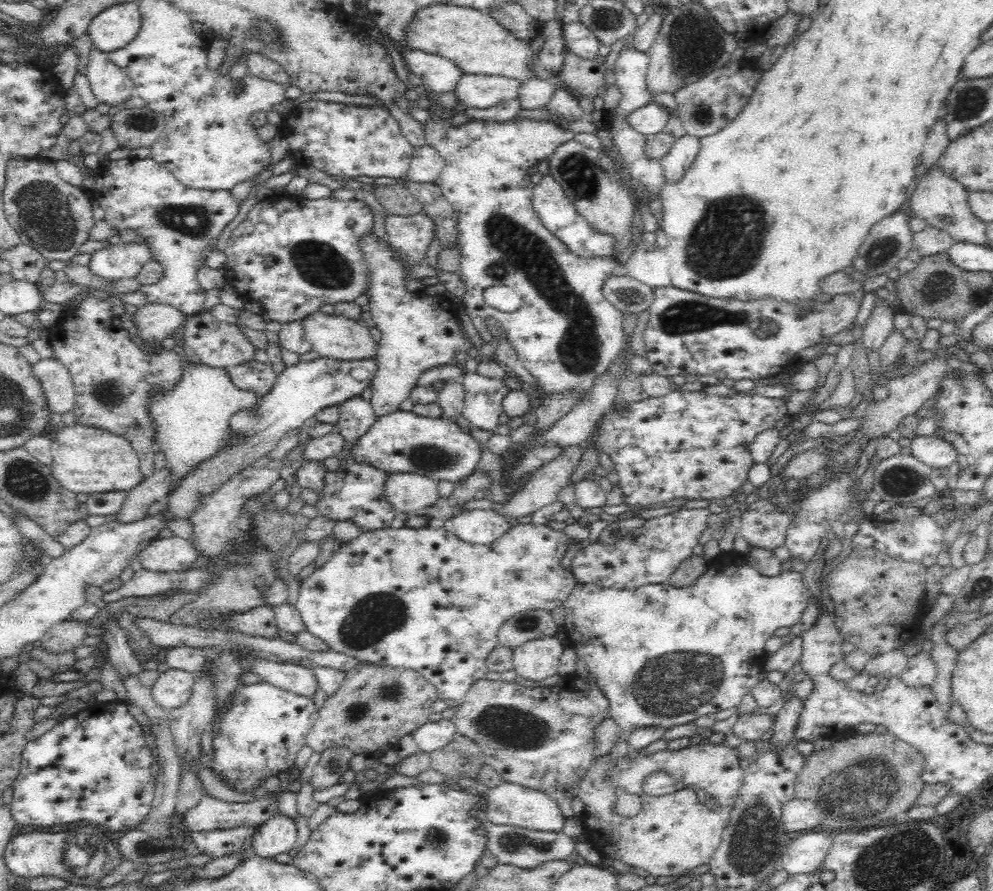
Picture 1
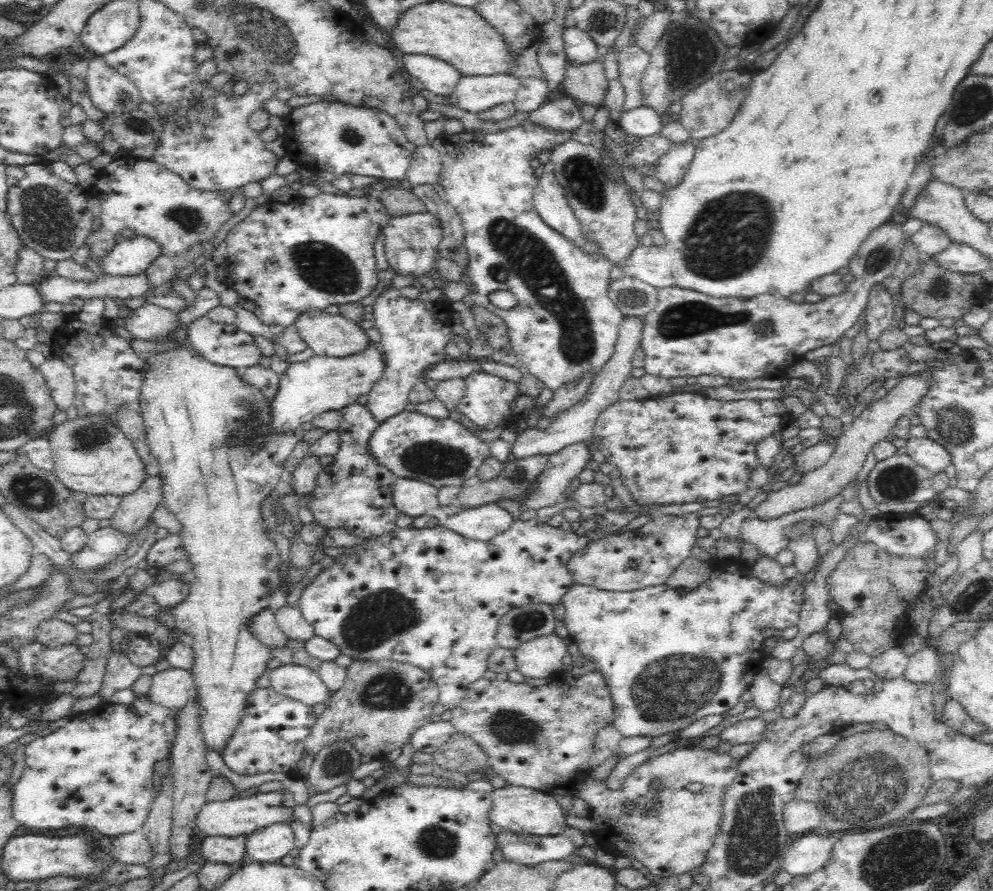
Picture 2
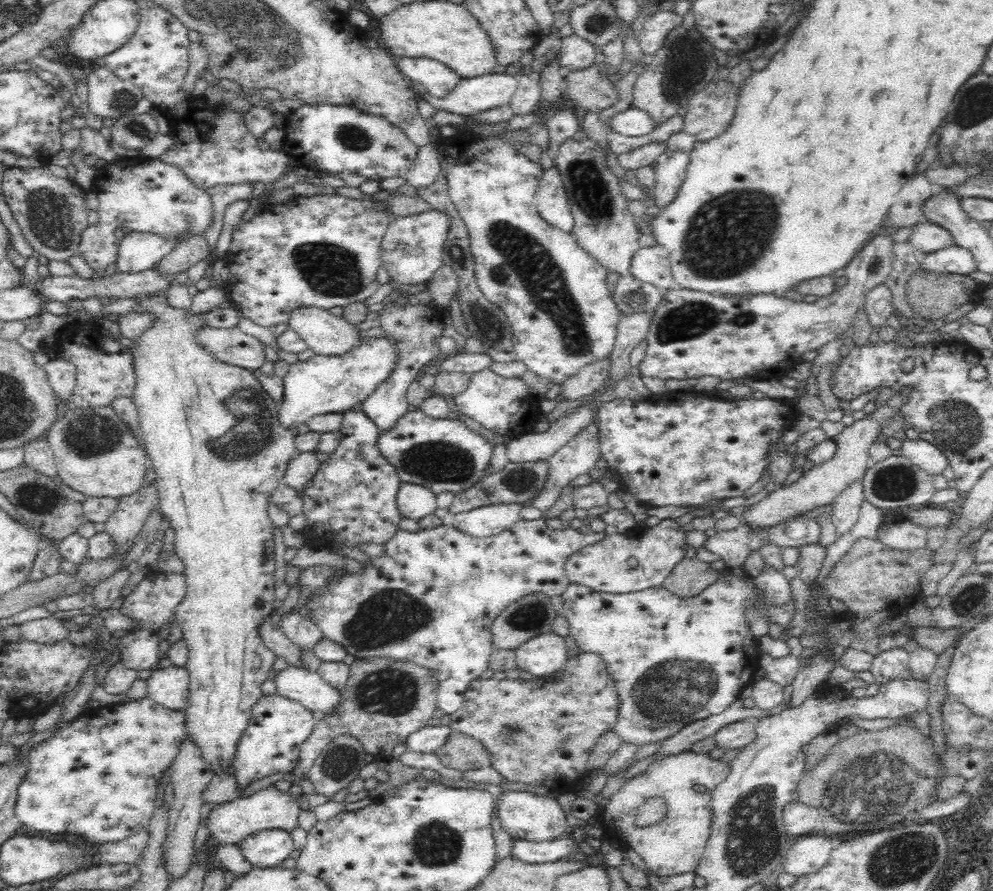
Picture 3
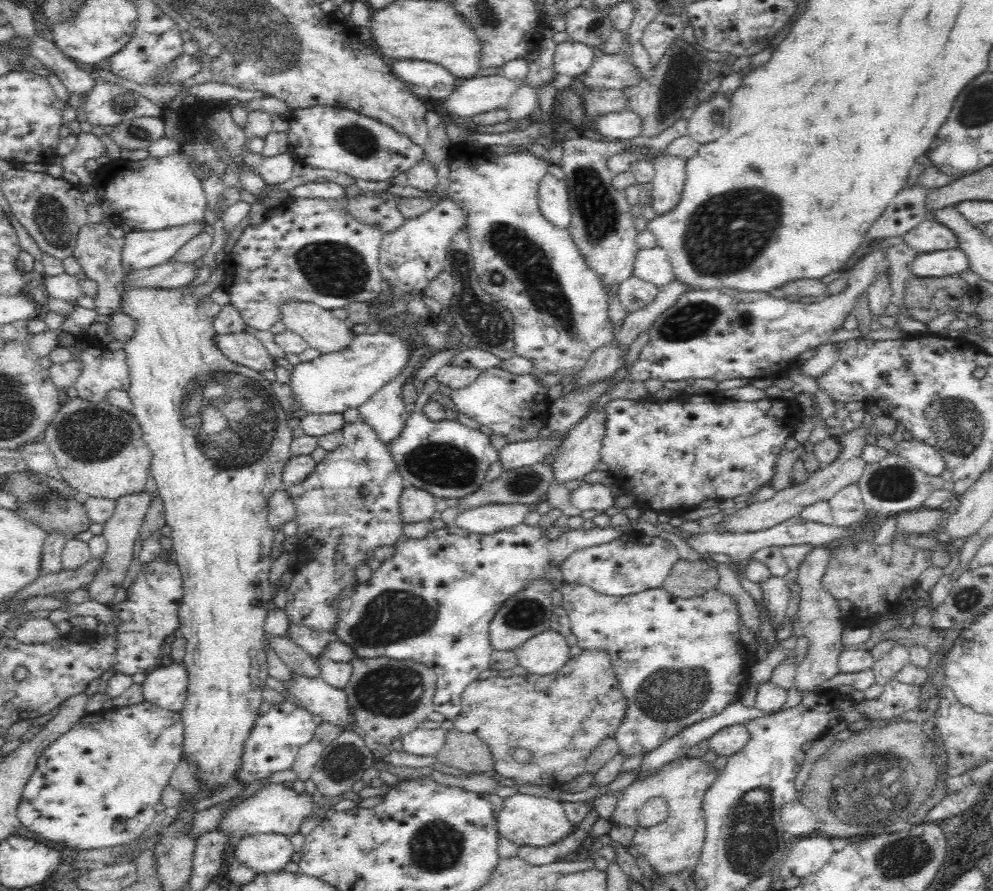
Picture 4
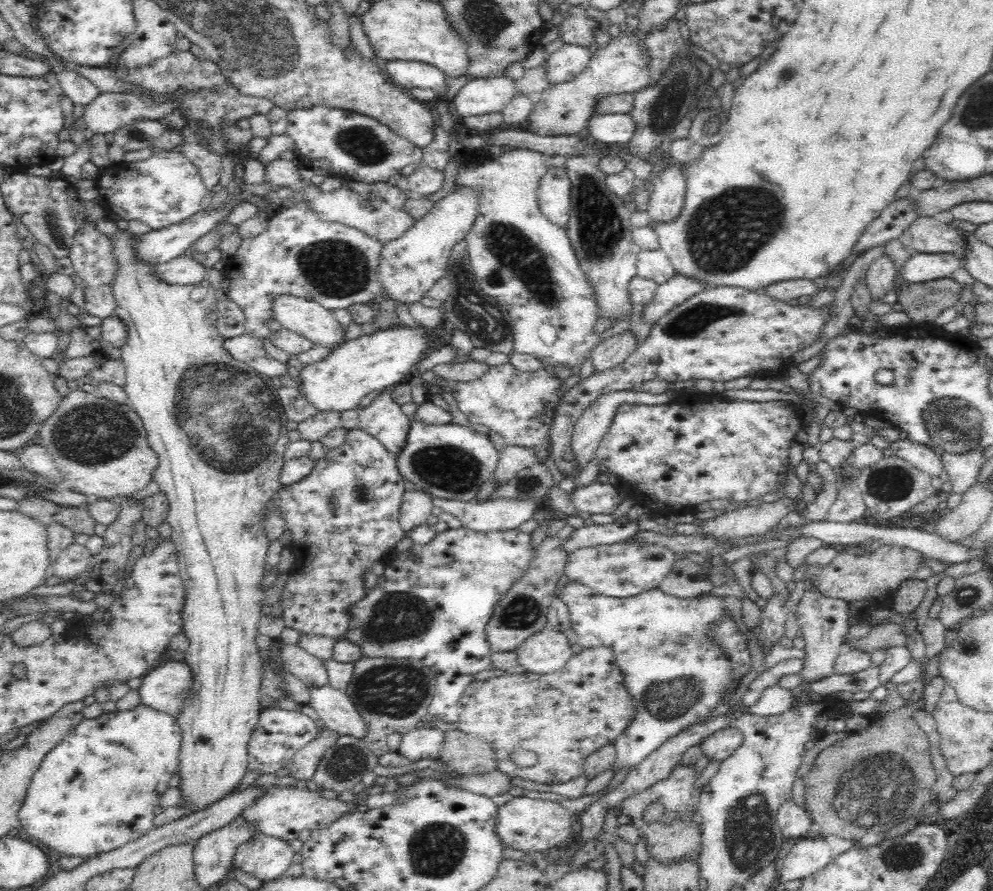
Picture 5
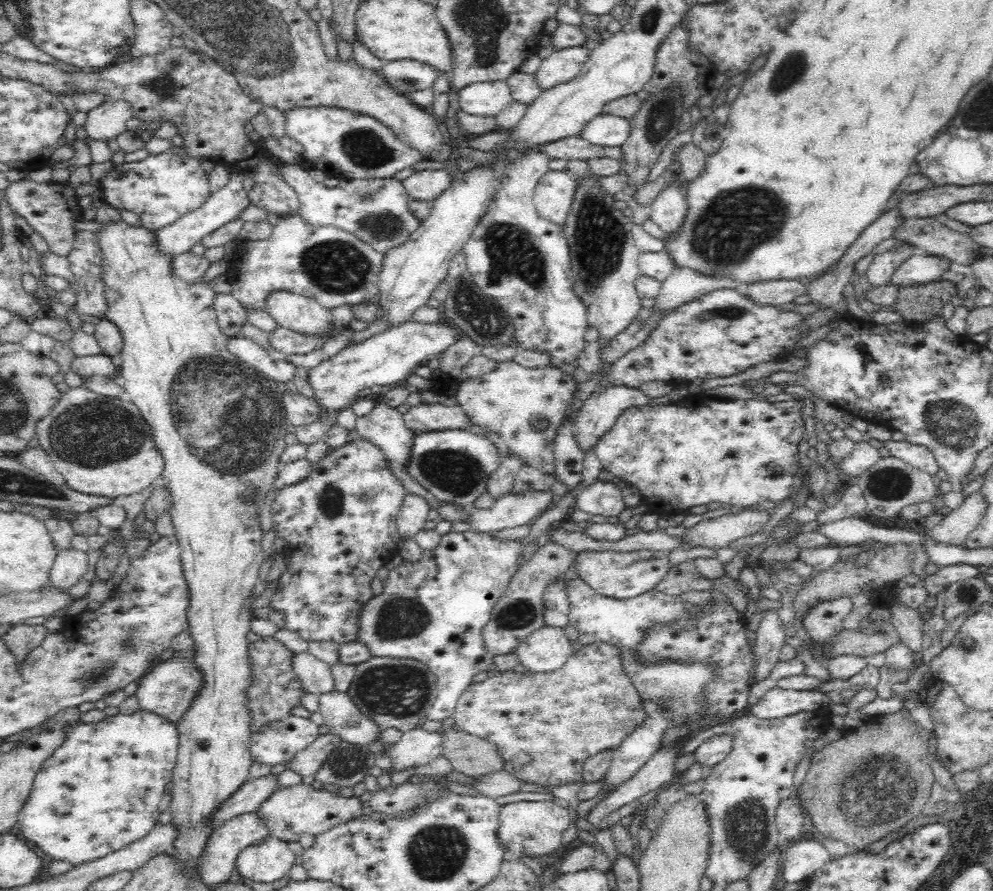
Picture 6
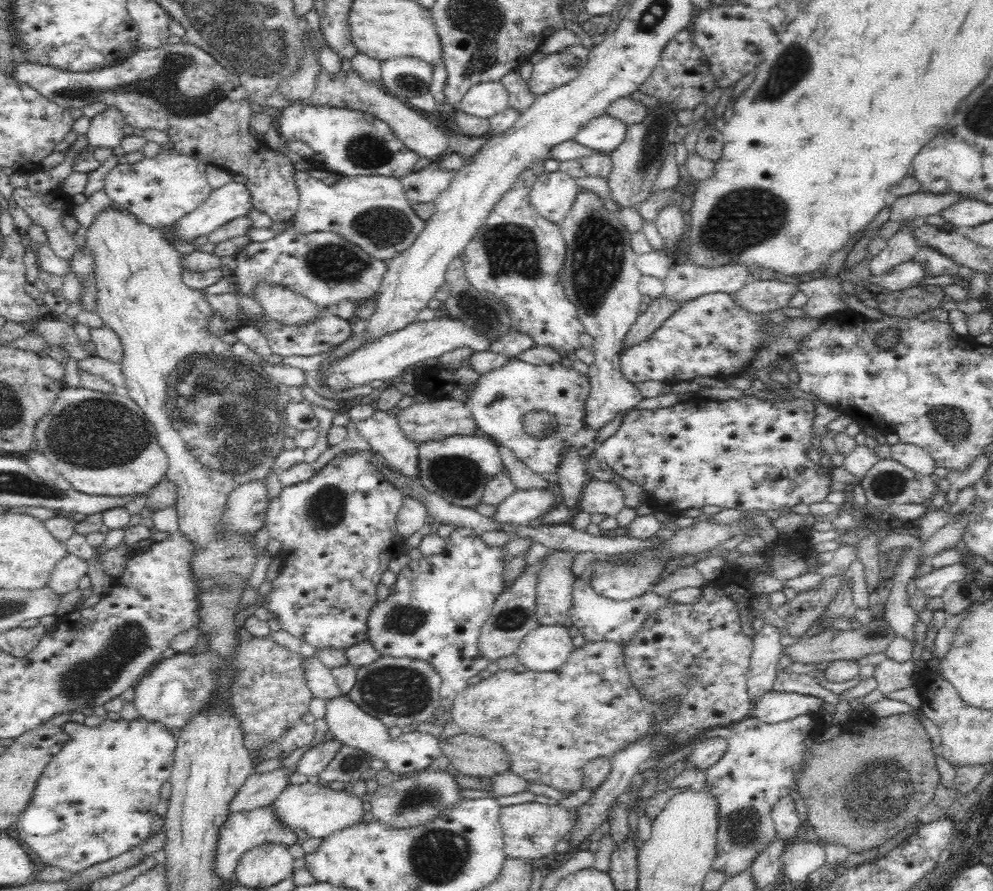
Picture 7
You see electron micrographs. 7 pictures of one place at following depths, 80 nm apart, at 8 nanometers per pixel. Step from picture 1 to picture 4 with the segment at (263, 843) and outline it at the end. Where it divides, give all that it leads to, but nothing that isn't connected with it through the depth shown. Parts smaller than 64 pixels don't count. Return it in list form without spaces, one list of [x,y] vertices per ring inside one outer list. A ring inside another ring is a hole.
[[[274,832],[248,835],[234,848],[235,857],[257,874],[282,871],[293,852],[289,837]]]

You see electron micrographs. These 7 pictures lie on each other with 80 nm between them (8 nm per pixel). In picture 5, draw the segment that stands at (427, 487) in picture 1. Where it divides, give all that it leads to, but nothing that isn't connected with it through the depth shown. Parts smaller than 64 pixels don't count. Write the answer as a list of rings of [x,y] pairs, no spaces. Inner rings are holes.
[[[407,487],[403,492],[399,510],[399,523],[402,530],[405,533],[410,532],[414,526],[426,523],[432,508],[432,494],[415,487]]]

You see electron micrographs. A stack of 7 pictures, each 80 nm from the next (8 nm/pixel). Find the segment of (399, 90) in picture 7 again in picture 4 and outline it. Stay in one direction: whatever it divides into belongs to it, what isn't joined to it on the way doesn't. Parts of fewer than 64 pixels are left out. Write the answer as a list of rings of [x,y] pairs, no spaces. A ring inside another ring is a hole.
[[[389,59],[388,60],[392,69],[392,72],[404,82],[411,82],[412,84],[420,84],[428,89],[429,96],[434,99],[448,98],[452,91],[458,84],[458,78],[450,71],[435,62],[428,62],[426,60],[414,60],[414,59]]]

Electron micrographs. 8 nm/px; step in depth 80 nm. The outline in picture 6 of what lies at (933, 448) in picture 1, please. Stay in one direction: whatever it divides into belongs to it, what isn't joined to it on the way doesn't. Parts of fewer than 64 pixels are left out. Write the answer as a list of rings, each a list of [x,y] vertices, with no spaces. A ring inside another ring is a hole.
[[[888,440],[888,442],[885,442],[885,448],[890,451],[892,456],[907,462],[910,466],[922,472],[936,476],[938,470],[941,469],[936,457],[924,446],[913,444],[906,440],[904,442]]]

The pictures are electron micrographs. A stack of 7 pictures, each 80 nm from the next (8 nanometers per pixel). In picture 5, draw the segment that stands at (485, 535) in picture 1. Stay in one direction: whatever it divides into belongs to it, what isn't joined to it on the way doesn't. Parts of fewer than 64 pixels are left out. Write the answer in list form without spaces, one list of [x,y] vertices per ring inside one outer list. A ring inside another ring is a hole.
[[[432,496],[433,506],[440,506],[444,512],[458,517],[461,526],[474,532],[508,530],[519,526],[533,517],[533,512],[542,507],[543,499],[510,500],[506,498],[488,499],[481,503],[445,499]]]

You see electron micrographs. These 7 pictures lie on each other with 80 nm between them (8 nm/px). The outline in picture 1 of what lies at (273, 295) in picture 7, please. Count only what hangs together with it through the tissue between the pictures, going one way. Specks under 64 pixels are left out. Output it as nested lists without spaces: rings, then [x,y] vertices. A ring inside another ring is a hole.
[[[313,314],[302,319],[301,323],[305,339],[312,345],[312,350],[322,357],[339,361],[363,361],[377,356],[378,342],[372,337],[370,328],[362,325],[362,321],[342,315]]]

